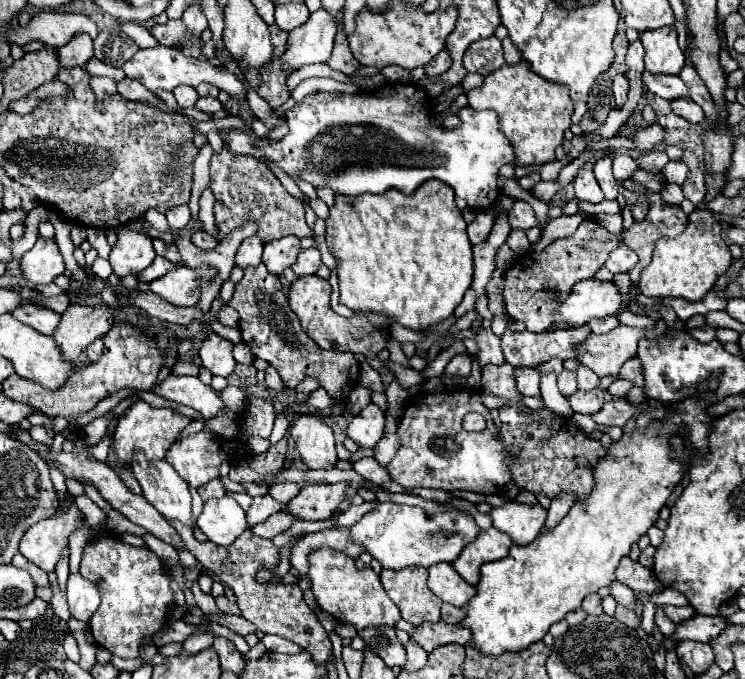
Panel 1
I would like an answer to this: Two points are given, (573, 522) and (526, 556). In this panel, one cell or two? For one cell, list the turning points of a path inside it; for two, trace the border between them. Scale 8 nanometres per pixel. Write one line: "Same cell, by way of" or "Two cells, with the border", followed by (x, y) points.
Same cell, by way of (561, 553)

